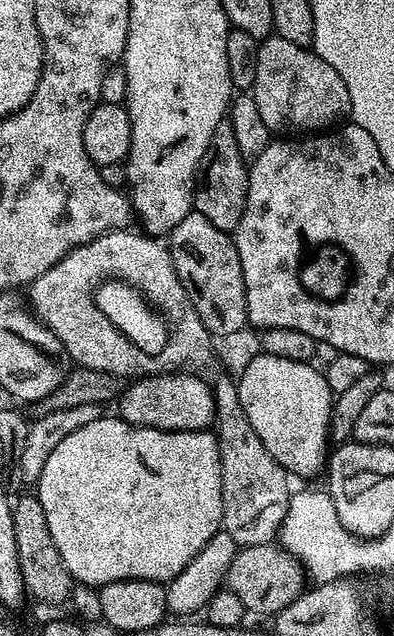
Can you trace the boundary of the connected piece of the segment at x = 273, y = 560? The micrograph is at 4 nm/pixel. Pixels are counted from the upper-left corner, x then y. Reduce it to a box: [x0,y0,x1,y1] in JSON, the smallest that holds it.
[225,544,305,615]

